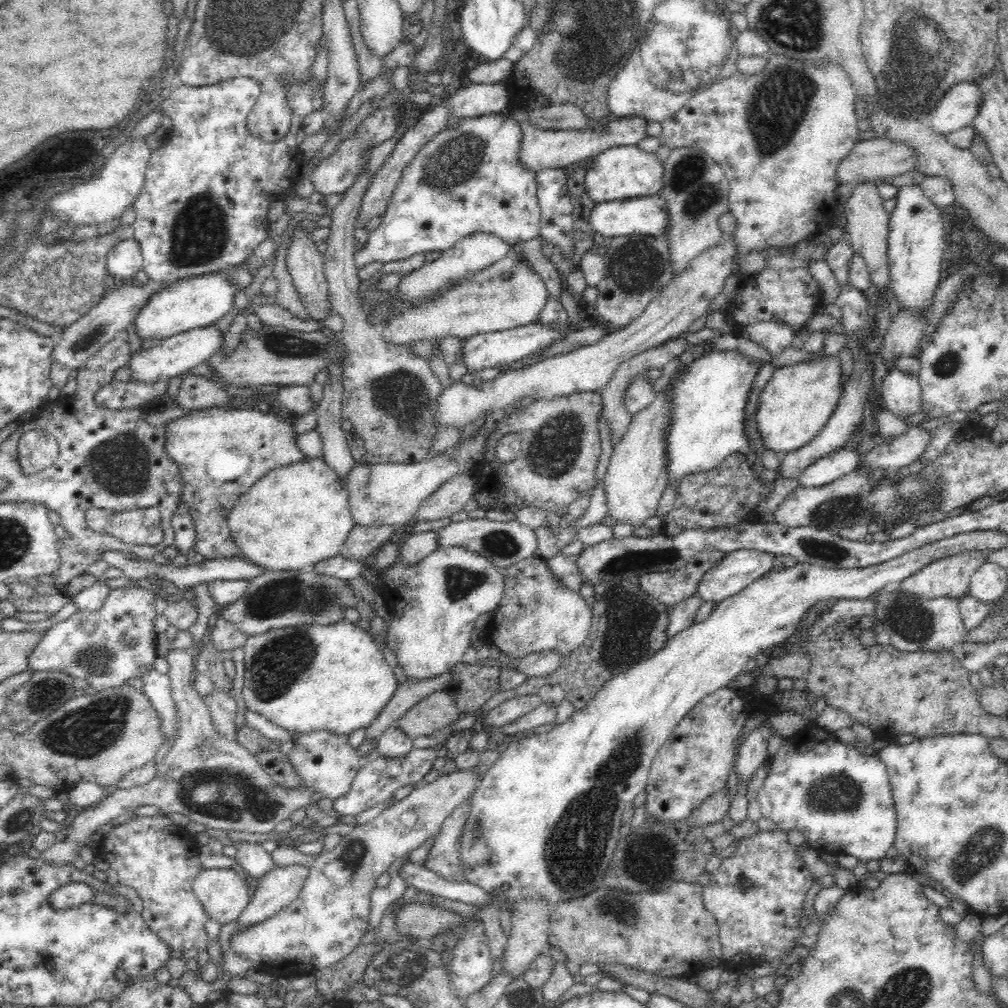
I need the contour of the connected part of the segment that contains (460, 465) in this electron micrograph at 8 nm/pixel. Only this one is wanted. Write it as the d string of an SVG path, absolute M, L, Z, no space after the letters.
M482 434L470 436L464 444L457 444L452 450L429 456L421 462L356 464L347 475L345 490L348 494L349 512L354 526L378 528L379 526L397 527L408 522L416 515L418 508L440 486L450 481L463 469L472 472L476 462L484 457L487 438Z

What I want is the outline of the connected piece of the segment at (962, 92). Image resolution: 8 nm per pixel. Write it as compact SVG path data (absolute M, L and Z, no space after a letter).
M969 82L954 84L948 93L930 110L928 124L939 134L960 130L971 124L982 104L979 88Z

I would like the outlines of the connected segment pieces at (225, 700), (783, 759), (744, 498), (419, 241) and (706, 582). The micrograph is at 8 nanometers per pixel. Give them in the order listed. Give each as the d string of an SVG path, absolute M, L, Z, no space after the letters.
M214 687L211 693L200 697L210 712L214 731L218 731L220 735L226 735L226 739L236 741L237 730L234 720L236 720L238 706L233 694L228 690Z
M814 722L805 724L802 730L799 730L796 734L783 739L782 745L778 748L774 756L770 758L769 771L764 778L763 786L757 791L755 800L758 802L762 816L772 820L772 822L776 824L776 828L781 831L796 828L796 830L799 830L804 834L806 842L810 847L816 849L820 855L829 859L840 854L856 856L857 860L861 863L866 863L868 860L882 859L885 858L886 852L890 850L890 846L893 846L893 842L895 841L895 832L897 831L895 802L893 799L891 784L889 783L887 768L881 761L878 753L863 749L859 745L844 743L836 737L836 733L820 728Z
M739 453L727 457L719 466L690 474L680 480L675 508L666 515L660 530L668 536L676 536L688 528L718 528L734 526L738 522L760 522L757 507L761 500L775 488L775 481L760 486L751 470L751 457Z
M492 113L474 118L463 118L456 128L441 130L404 169L382 223L368 230L366 242L354 250L356 272L371 262L404 260L420 252L448 250L461 238L482 232L494 234L512 246L540 235L541 210L537 197L536 173L518 161L520 148L520 123L513 115Z
M740 549L724 555L725 558L710 568L696 585L694 592L702 603L718 604L773 570L774 556L767 552Z

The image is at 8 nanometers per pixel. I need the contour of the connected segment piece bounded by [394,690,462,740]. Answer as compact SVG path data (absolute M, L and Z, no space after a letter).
M440 690L422 698L394 725L414 740L419 736L428 736L446 726L451 726L460 718L462 714L452 701L450 693Z

